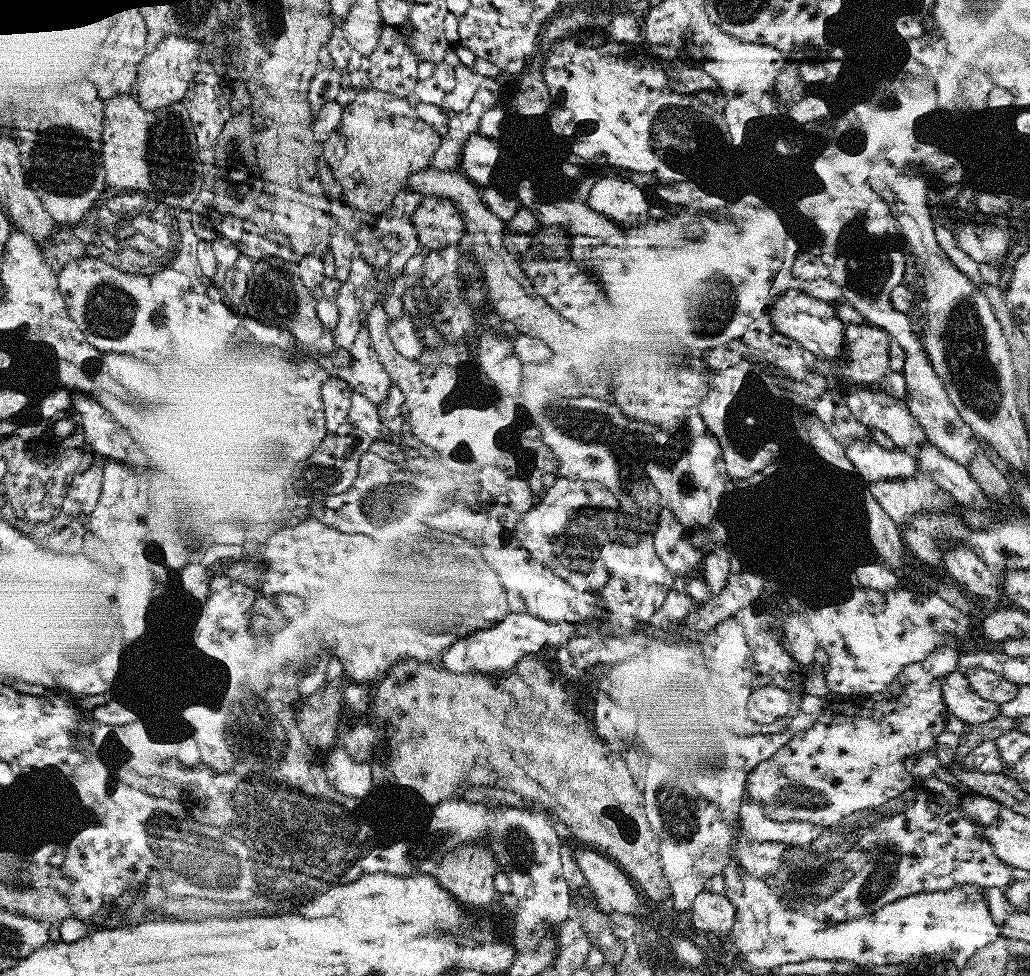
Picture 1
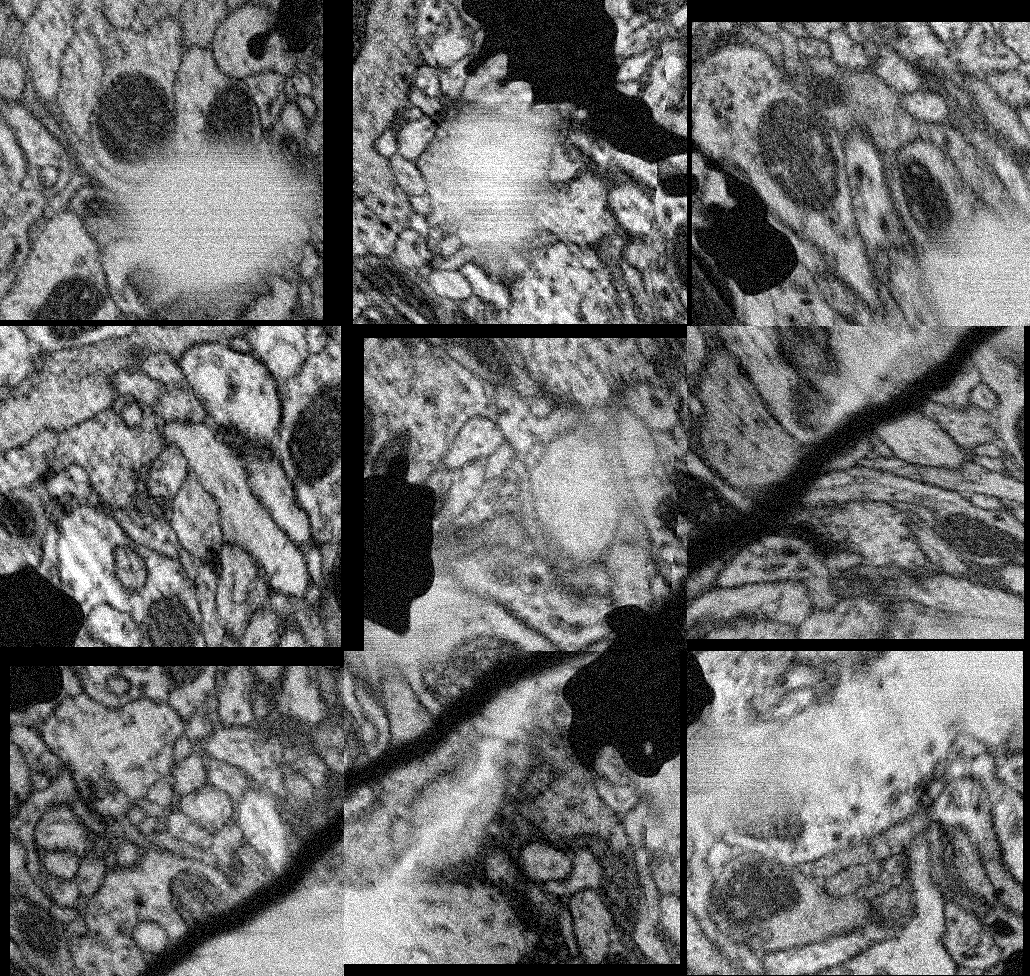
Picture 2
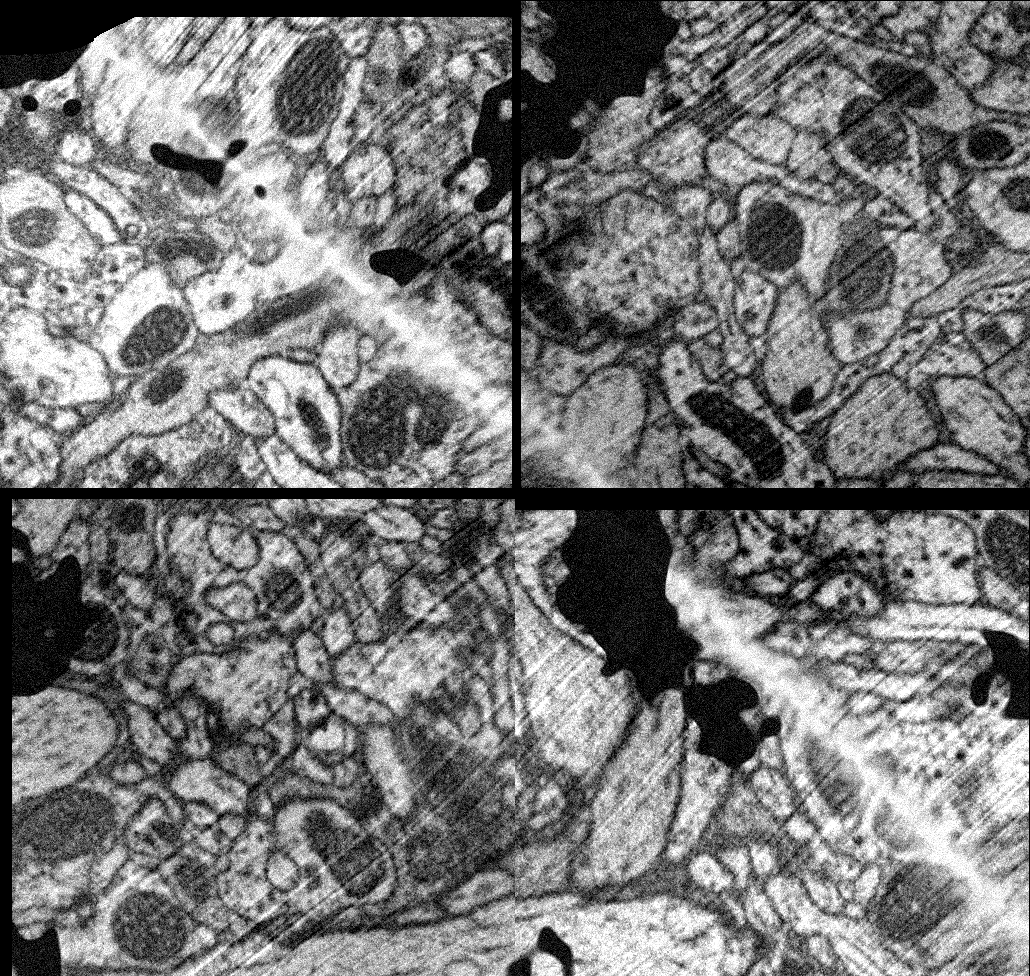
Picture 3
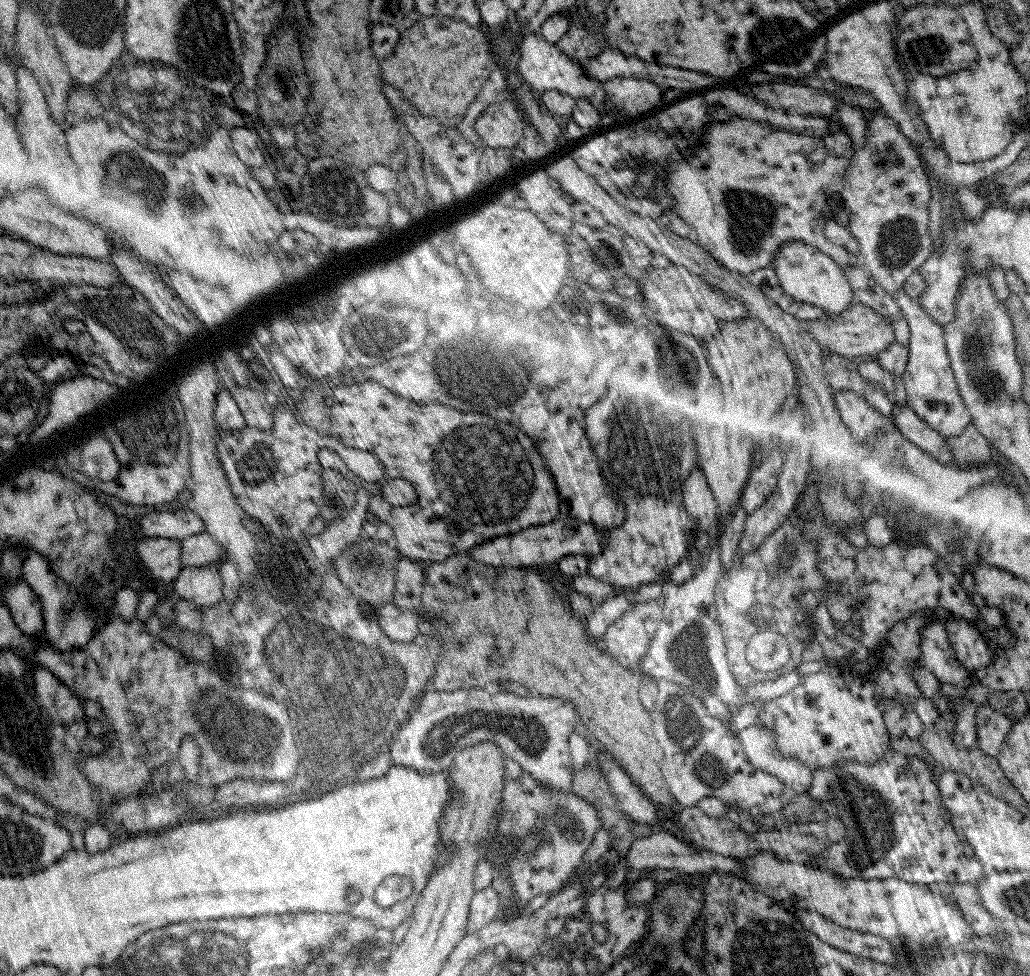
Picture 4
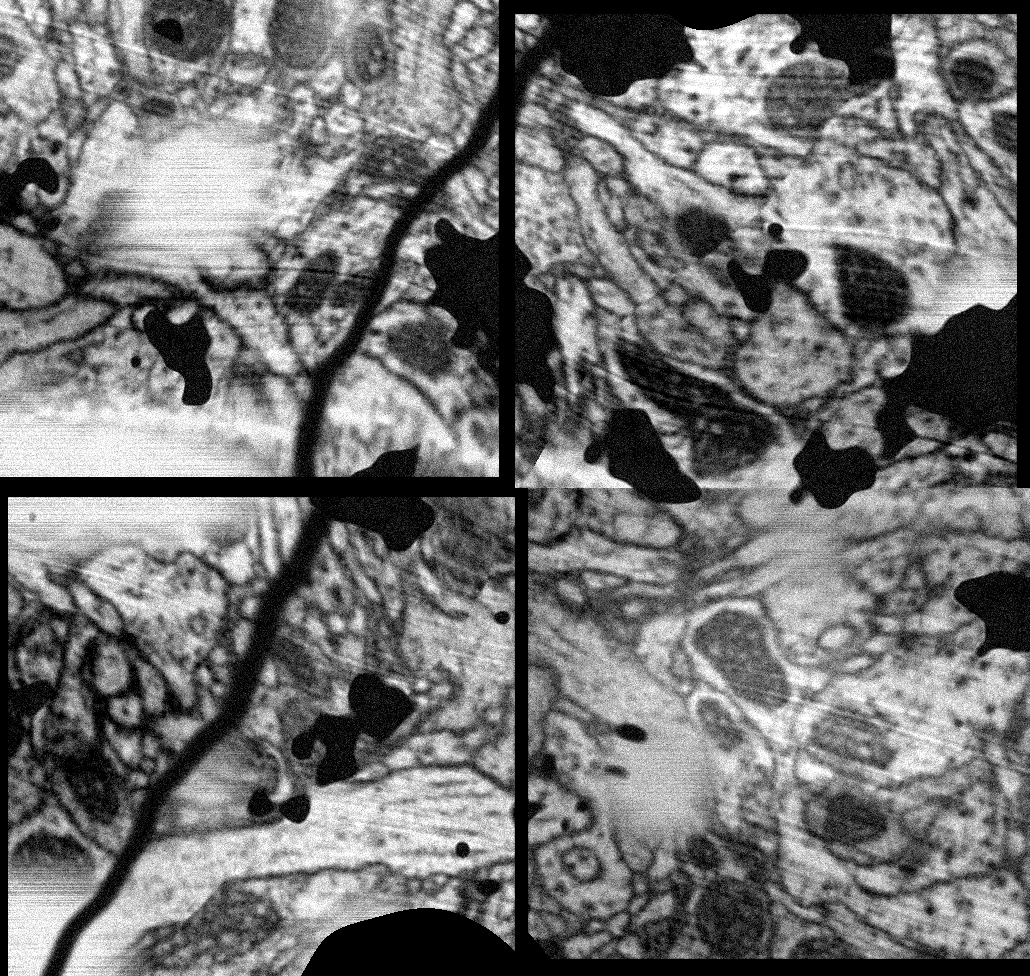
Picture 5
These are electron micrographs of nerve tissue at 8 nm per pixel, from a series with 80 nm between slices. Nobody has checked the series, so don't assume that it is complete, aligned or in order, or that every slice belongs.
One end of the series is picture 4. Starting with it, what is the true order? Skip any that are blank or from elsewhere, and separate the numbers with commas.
4, 1, 5, 2, 3

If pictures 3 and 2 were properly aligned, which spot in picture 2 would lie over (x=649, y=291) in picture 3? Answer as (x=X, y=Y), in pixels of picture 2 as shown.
(x=590, y=361)

